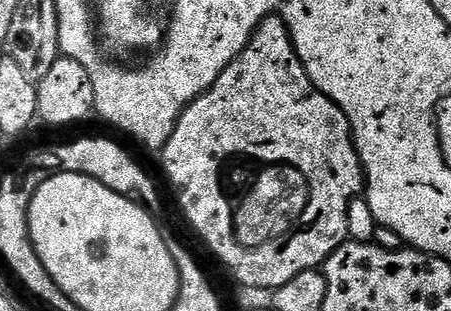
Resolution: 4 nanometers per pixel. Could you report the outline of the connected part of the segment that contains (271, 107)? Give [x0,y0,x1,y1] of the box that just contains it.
[161,16,365,292]

